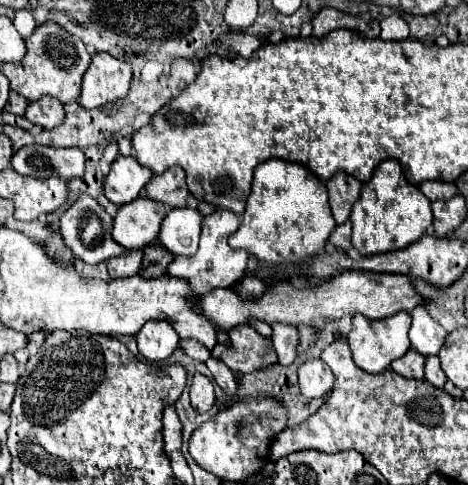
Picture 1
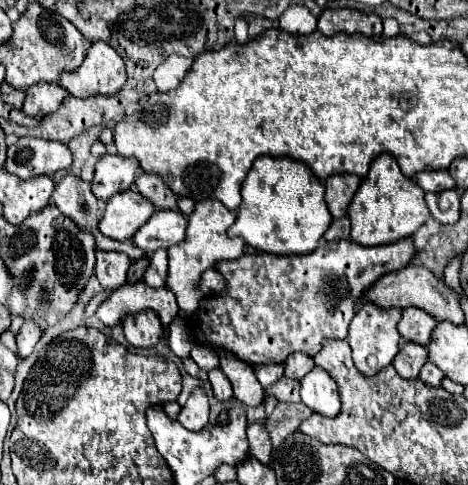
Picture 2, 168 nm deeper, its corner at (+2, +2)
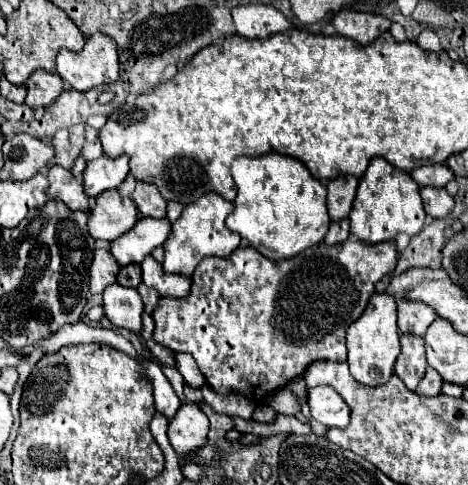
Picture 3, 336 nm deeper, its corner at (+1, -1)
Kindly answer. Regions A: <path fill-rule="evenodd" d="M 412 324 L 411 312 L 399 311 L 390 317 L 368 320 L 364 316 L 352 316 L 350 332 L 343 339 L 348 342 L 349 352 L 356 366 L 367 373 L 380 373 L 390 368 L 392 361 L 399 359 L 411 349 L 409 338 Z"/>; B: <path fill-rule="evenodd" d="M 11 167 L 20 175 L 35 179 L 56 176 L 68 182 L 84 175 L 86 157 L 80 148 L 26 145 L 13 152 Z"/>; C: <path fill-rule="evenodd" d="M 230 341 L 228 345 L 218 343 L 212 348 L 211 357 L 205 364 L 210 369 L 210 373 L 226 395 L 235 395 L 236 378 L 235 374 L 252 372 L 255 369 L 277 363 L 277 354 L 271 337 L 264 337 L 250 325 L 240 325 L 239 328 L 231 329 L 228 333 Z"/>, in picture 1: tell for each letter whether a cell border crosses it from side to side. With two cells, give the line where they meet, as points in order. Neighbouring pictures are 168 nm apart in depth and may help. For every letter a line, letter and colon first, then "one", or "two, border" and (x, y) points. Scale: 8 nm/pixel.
A: one
B: one
C: two, border (211, 356), (219, 358), (235, 373)

